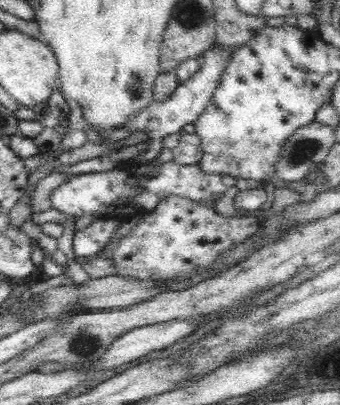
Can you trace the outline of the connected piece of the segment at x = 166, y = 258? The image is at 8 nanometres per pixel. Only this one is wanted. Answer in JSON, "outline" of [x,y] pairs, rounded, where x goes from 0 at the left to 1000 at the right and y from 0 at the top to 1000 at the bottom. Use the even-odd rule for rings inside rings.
{"outline":[[[538,486],[474,494],[447,523],[426,528],[332,625],[344,657],[338,679],[456,691],[562,686],[585,662],[621,654],[650,620],[721,595],[765,563],[765,543],[750,533],[659,536],[632,523],[626,504],[579,504]]]}

